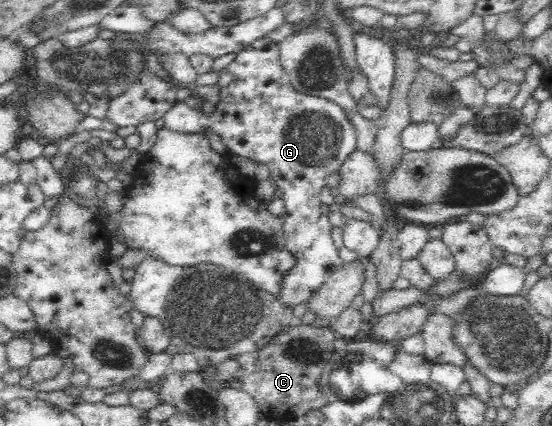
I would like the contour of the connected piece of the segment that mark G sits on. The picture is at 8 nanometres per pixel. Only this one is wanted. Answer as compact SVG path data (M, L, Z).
M269 37L253 41L246 49L237 53L236 58L218 72L220 100L212 114L199 113L185 103L176 102L162 117L164 127L174 132L201 134L214 131L228 147L228 155L241 155L245 159L265 163L269 168L269 178L275 181L282 191L285 213L280 215L283 220L284 246L296 258L296 265L288 271L288 275L280 283L277 299L292 310L301 303L307 303L318 293L323 284L330 279L343 265L339 257L339 249L335 247L329 223L329 205L320 200L321 189L326 186L326 179L356 149L356 131L345 110L337 103L315 97L311 94L299 93L291 85L290 77L280 64L279 45Z

